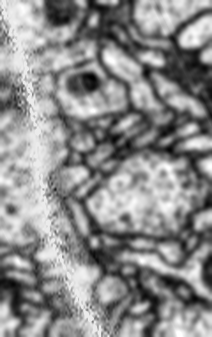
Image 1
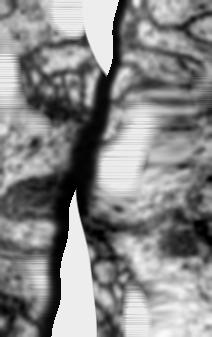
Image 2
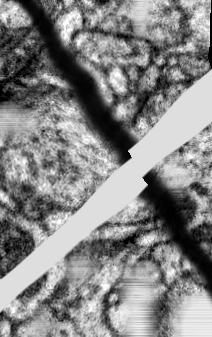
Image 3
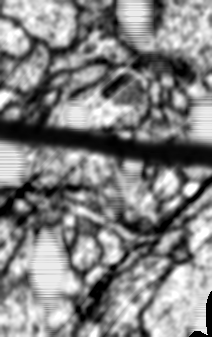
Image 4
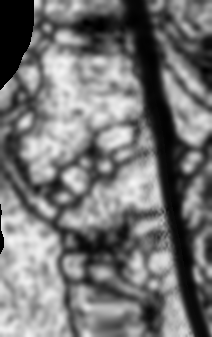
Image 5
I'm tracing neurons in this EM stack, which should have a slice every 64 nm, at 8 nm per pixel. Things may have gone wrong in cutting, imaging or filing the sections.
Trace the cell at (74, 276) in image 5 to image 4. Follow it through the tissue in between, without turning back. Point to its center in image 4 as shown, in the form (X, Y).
(163, 247)

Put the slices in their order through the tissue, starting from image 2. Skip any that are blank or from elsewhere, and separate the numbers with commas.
2, 3, 1, 4, 5

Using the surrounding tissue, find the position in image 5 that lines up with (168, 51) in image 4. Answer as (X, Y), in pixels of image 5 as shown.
(115, 11)

